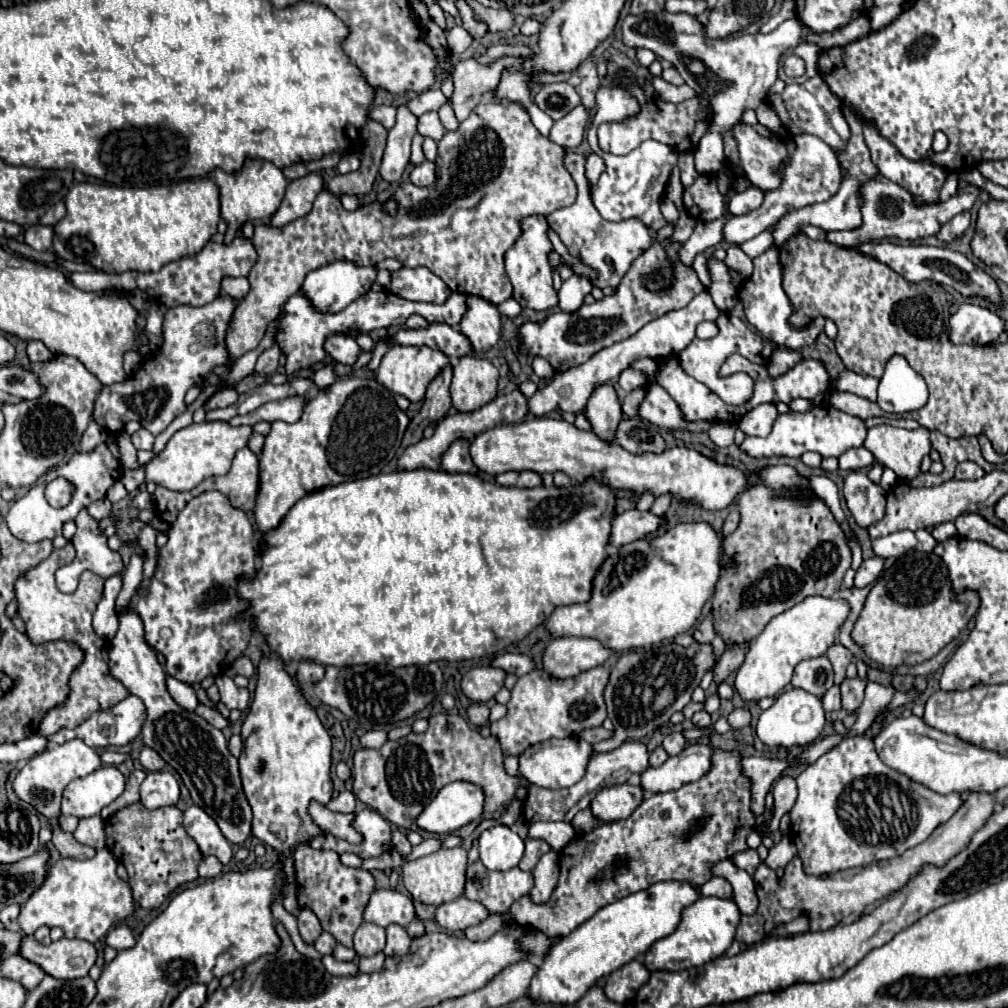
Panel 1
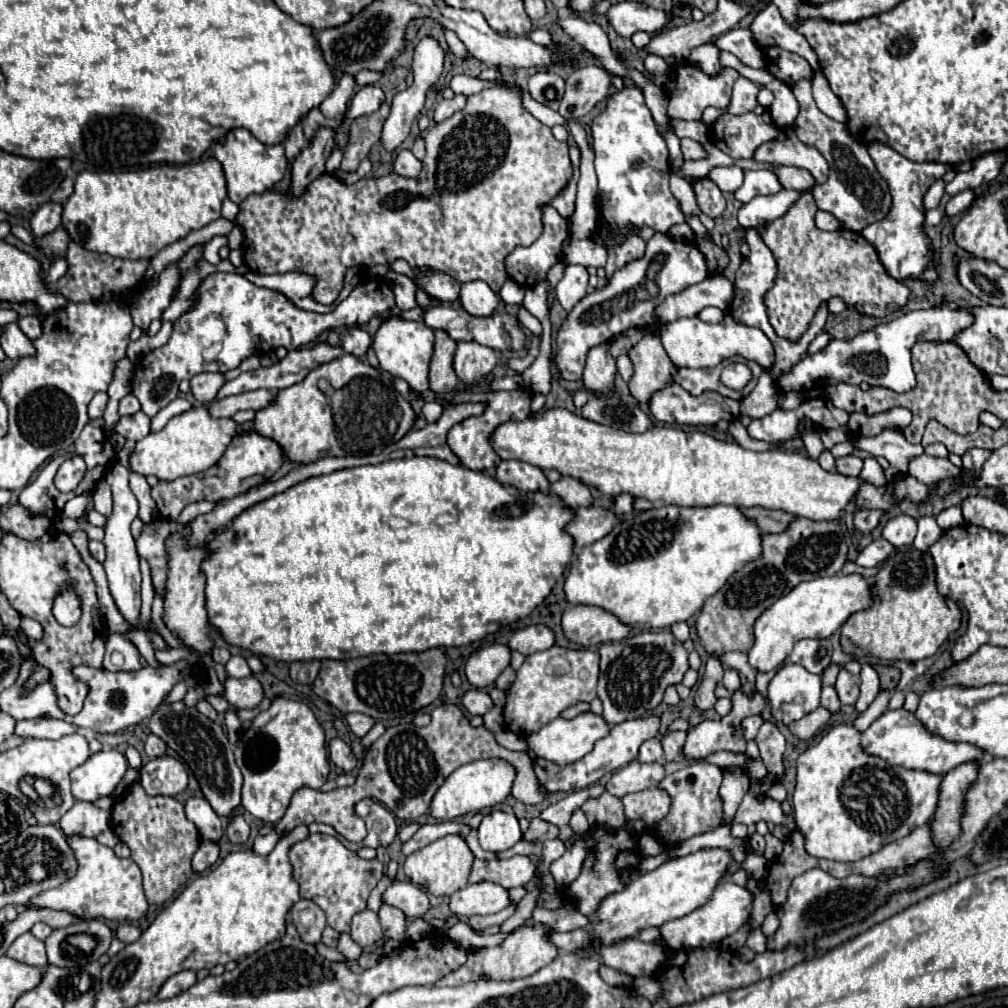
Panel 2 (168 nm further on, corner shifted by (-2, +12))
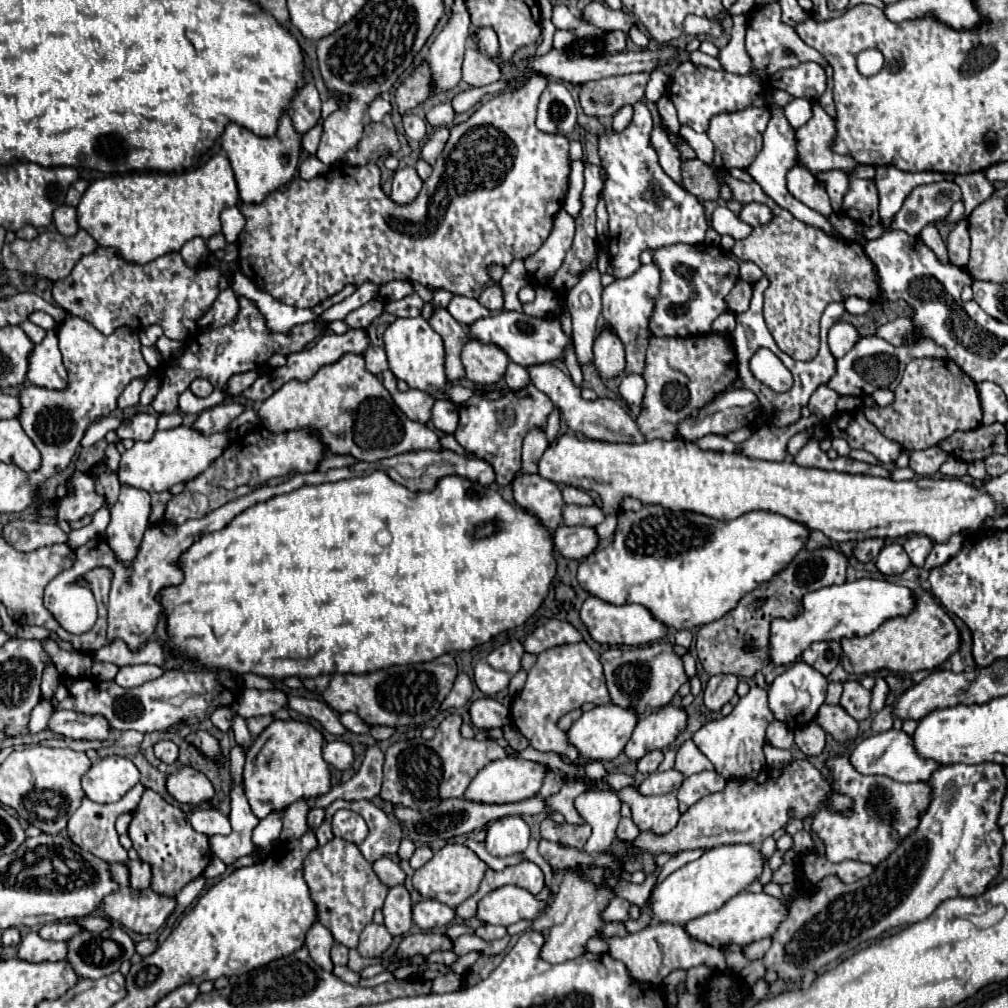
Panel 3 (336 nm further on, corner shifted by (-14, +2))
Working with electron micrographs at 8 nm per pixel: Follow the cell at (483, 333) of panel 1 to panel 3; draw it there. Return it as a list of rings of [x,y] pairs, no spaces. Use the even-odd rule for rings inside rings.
[[[492,282],[490,286],[486,286],[484,292],[482,292],[482,296],[478,300],[480,300],[482,306],[486,306],[490,310],[502,310],[502,302],[504,300],[502,300],[502,288],[500,288],[500,284]]]

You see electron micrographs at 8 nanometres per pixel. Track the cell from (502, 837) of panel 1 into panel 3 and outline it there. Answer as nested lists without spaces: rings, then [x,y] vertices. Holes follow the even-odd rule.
[[[506,816],[494,820],[486,830],[484,846],[492,856],[506,858],[526,850],[530,842],[530,828],[520,816]]]

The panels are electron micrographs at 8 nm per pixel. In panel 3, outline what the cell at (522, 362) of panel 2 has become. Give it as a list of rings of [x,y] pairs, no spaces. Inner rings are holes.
[[[510,362],[508,364],[508,370],[504,374],[504,380],[506,380],[506,386],[510,390],[520,390],[524,388],[526,384],[530,384],[530,376],[528,376],[528,370],[524,366],[518,366],[516,362]]]

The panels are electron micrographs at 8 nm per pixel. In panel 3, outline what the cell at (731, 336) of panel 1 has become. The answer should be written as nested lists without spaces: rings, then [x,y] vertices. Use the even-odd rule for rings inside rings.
[[[766,348],[758,350],[750,360],[752,374],[772,388],[774,392],[788,392],[792,386],[792,374],[786,370],[786,366]]]

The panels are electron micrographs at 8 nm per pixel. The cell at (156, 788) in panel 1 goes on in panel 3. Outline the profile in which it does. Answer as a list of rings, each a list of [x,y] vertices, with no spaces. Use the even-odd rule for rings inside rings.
[[[184,766],[178,772],[170,774],[166,788],[178,802],[192,806],[202,804],[214,796],[212,782],[202,772],[190,766]]]

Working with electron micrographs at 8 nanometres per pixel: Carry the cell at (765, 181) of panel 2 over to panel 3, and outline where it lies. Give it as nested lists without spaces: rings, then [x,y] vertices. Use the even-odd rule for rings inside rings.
[[[770,104],[768,108],[770,108],[770,122],[768,122],[764,134],[762,134],[764,146],[762,146],[762,150],[758,152],[758,158],[748,166],[750,176],[762,186],[762,190],[764,190],[778,206],[786,208],[796,220],[800,220],[800,222],[804,222],[804,224],[810,224],[810,226],[814,226],[814,228],[820,228],[820,230],[824,230],[824,232],[830,234],[830,236],[842,238],[842,236],[834,230],[834,226],[828,222],[826,216],[822,216],[822,214],[810,210],[808,206],[804,206],[802,202],[798,202],[798,200],[788,192],[788,188],[786,188],[786,174],[788,174],[790,168],[796,166],[796,140],[794,140],[794,128],[786,122],[784,108],[782,108],[782,106]]]

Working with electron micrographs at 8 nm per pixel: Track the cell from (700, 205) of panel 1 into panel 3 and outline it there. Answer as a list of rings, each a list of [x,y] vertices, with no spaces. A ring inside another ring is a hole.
[[[718,206],[712,214],[712,228],[718,234],[730,234],[734,240],[746,238],[752,232],[752,226],[742,224],[736,214],[732,214],[726,206]]]

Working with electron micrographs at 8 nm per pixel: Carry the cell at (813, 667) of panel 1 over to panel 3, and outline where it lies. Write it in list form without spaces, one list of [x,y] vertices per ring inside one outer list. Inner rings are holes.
[[[814,642],[808,650],[802,652],[802,660],[828,676],[840,662],[840,644],[838,642]]]

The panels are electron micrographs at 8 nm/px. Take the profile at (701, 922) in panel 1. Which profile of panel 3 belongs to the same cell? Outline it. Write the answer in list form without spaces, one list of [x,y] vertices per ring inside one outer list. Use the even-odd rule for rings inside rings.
[[[742,890],[740,894],[730,898],[720,910],[690,920],[686,924],[686,930],[692,938],[706,942],[710,946],[716,946],[716,948],[726,948],[730,944],[744,946],[744,944],[750,944],[754,940],[770,938],[774,934],[774,930],[780,926],[782,918],[786,918],[786,910],[788,910],[788,906],[782,904],[774,896],[768,896],[764,892],[752,894],[752,892]]]

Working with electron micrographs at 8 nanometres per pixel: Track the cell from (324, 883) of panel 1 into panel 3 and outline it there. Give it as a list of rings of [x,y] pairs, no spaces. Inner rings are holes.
[[[334,838],[326,846],[312,850],[304,862],[304,878],[318,906],[318,922],[322,922],[336,942],[356,948],[362,928],[372,922],[372,916],[382,908],[388,888],[378,880],[372,864],[366,862],[356,844]]]

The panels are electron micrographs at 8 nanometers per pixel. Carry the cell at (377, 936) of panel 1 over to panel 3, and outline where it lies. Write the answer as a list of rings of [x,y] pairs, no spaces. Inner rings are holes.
[[[370,922],[362,934],[360,934],[360,944],[358,944],[358,952],[364,956],[364,958],[378,958],[386,952],[386,948],[390,946],[392,942],[392,936],[390,932],[386,930],[384,924],[374,924]]]

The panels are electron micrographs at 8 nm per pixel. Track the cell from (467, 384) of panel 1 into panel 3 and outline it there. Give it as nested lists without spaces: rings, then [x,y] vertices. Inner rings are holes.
[[[472,338],[462,348],[462,364],[470,382],[480,386],[492,386],[504,376],[508,356],[502,348]]]

